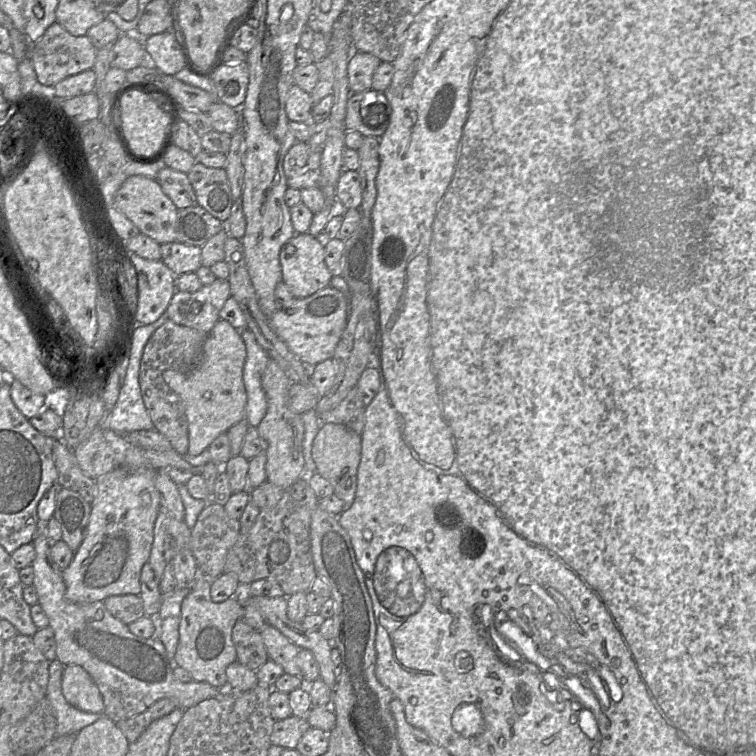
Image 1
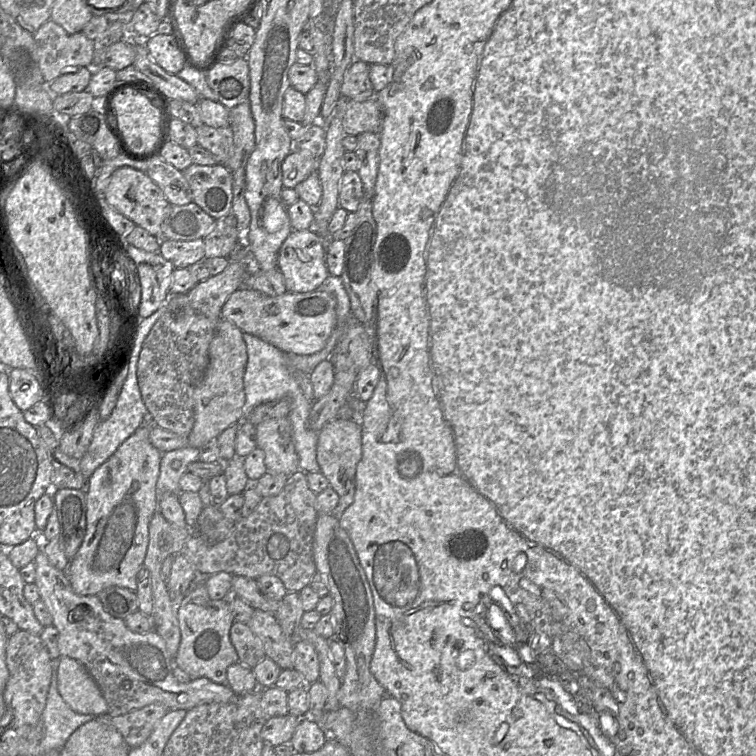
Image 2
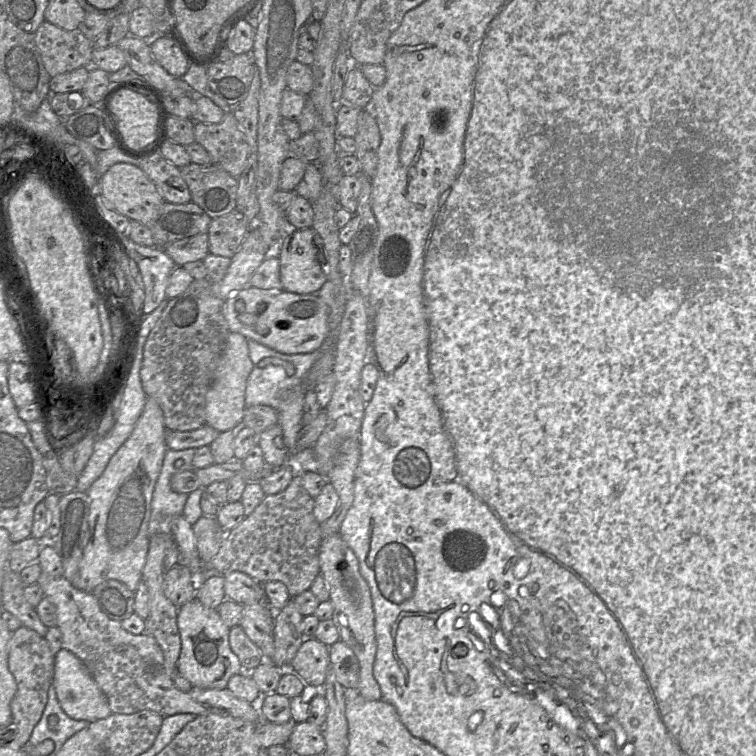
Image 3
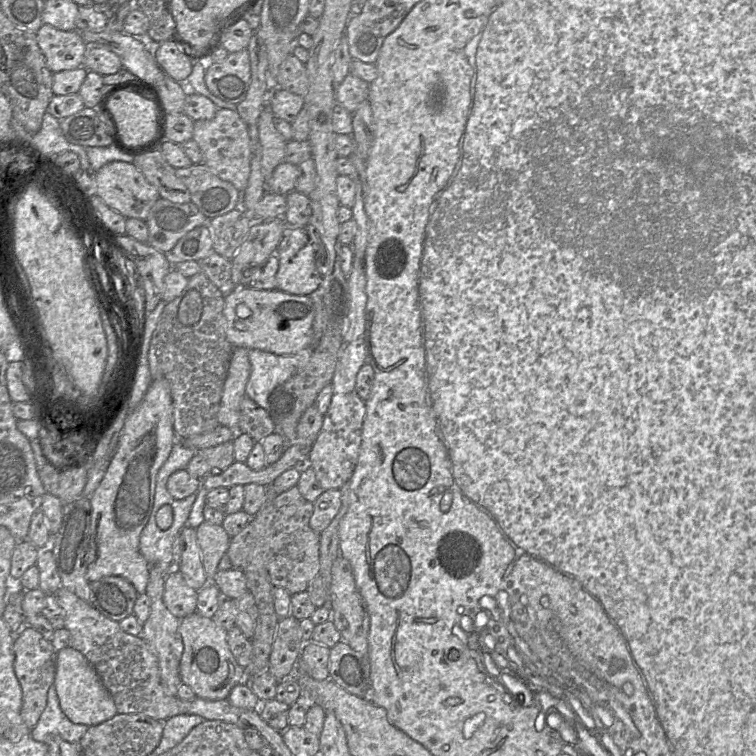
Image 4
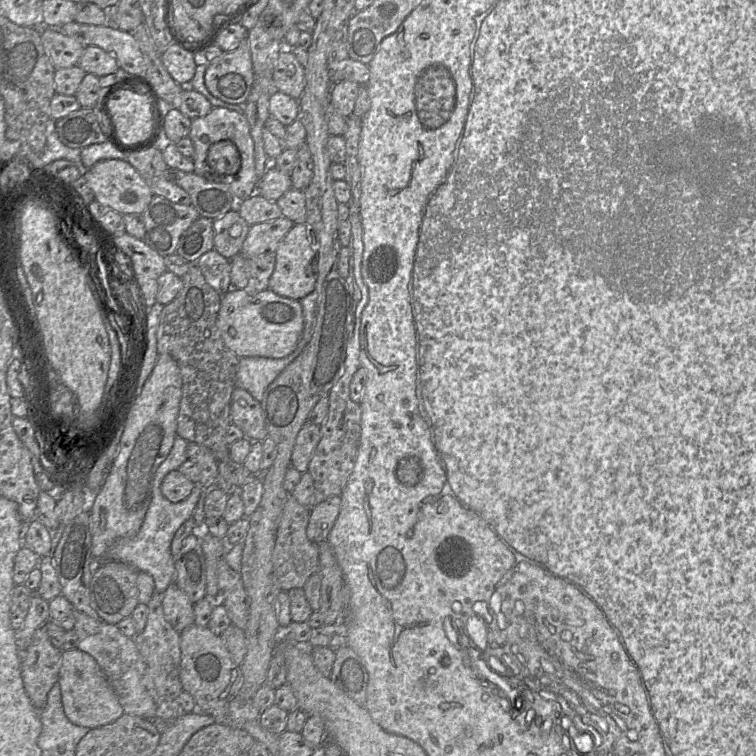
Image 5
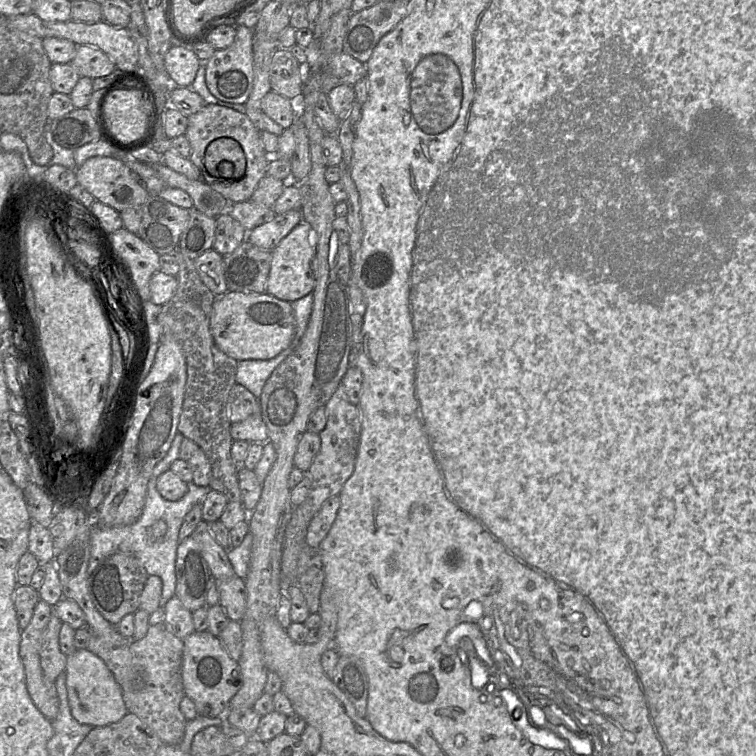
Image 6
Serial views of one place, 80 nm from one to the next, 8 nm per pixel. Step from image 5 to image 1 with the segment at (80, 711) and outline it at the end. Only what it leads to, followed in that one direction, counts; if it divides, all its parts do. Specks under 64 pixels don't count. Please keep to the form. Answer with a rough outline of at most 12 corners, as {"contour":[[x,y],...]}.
{"contour":[[66,665],[69,704],[103,714],[101,693],[80,665]]}

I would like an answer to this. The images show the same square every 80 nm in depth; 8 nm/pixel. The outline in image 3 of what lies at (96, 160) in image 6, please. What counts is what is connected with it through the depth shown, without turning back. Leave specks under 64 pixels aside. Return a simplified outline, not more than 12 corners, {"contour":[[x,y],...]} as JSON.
{"contour":[[116,163],[99,192],[116,212],[145,226],[165,202],[140,167]]}

